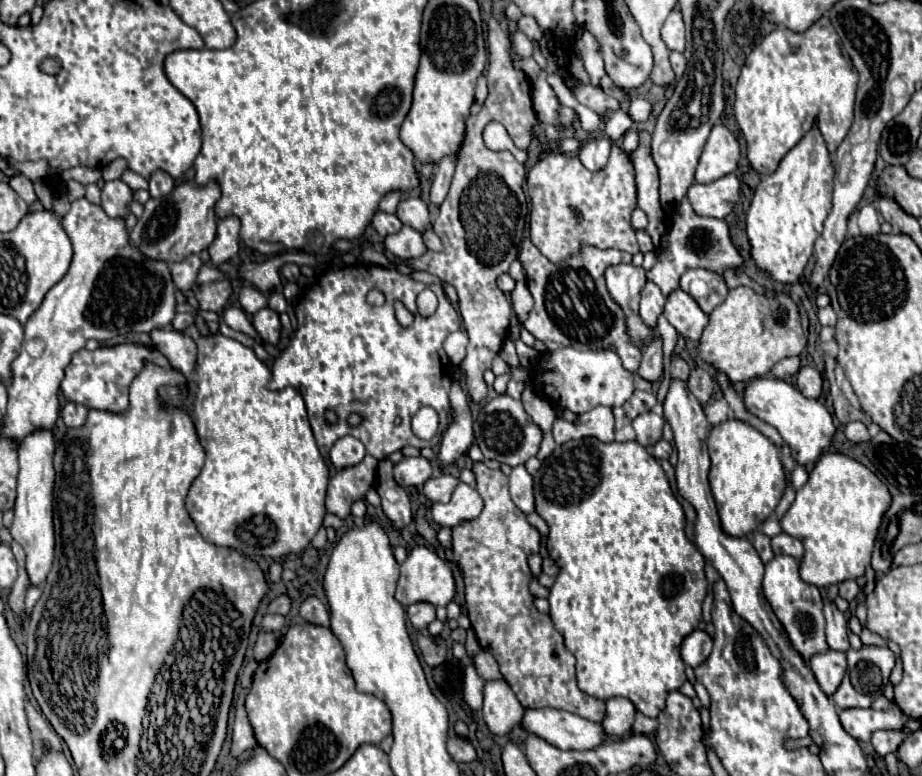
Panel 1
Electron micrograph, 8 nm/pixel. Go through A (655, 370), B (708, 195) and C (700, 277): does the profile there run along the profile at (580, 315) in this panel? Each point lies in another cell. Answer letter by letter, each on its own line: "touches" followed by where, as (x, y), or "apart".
A: touches (640, 360)
B: apart
C: apart

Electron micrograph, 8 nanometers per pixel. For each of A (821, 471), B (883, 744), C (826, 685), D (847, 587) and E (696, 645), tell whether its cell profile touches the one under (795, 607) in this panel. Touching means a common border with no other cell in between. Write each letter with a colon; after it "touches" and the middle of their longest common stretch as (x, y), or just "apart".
A: touches (804, 580)
B: apart
C: touches (818, 653)
D: apart
E: apart

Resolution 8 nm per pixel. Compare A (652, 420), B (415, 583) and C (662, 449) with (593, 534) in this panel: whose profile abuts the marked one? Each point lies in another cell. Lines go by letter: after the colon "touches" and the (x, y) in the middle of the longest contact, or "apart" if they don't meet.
A: touches (642, 444)
B: apart
C: touches (653, 455)

